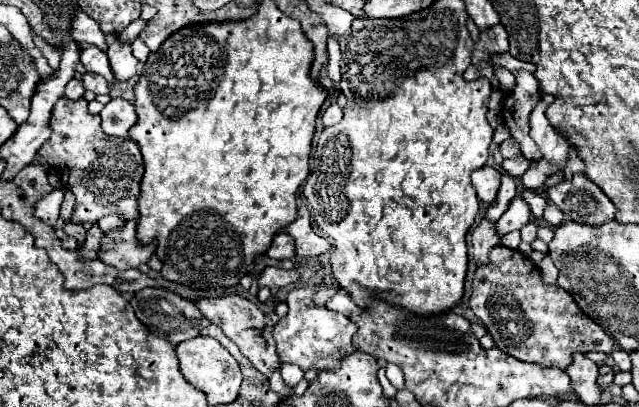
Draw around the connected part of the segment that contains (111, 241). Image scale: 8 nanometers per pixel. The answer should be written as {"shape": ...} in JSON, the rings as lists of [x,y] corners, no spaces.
{"shape":[[[125,221],[119,231],[105,233],[105,239],[99,247],[99,259],[117,271],[135,269],[139,263],[147,263],[155,253],[155,245],[141,247],[135,241],[135,221]]]}

